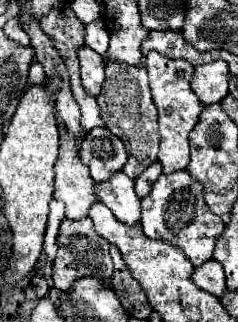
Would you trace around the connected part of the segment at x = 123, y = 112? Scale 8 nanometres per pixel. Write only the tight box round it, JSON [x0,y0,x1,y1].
[97,62,159,178]

